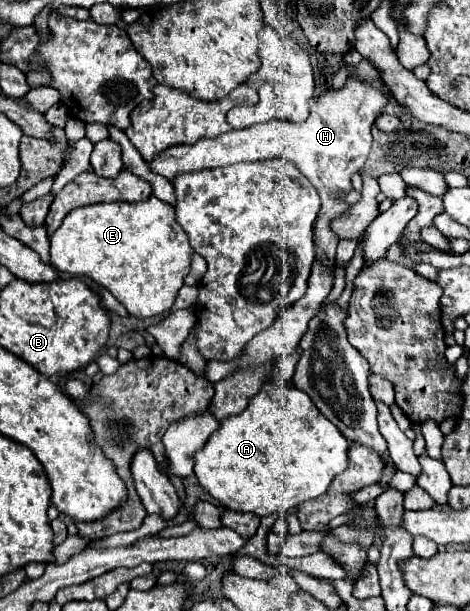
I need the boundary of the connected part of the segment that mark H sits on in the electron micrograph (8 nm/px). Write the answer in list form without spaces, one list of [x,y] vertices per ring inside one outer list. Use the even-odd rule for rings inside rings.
[[[363,59],[355,67],[355,75],[359,79],[347,79],[343,89],[327,91],[317,97],[315,105],[311,107],[311,115],[303,123],[269,121],[253,125],[249,129],[223,133],[217,139],[201,139],[193,145],[171,147],[155,155],[155,159],[149,163],[149,169],[171,181],[179,173],[227,167],[235,163],[267,161],[271,157],[287,157],[297,165],[297,169],[313,183],[313,187],[321,195],[315,239],[321,253],[319,261],[327,267],[333,267],[337,237],[331,231],[331,221],[349,211],[349,205],[339,201],[337,193],[351,191],[351,175],[363,167],[371,149],[371,125],[381,113],[381,109],[389,103],[389,95],[381,91],[383,81],[379,77],[379,71],[367,59]]]

